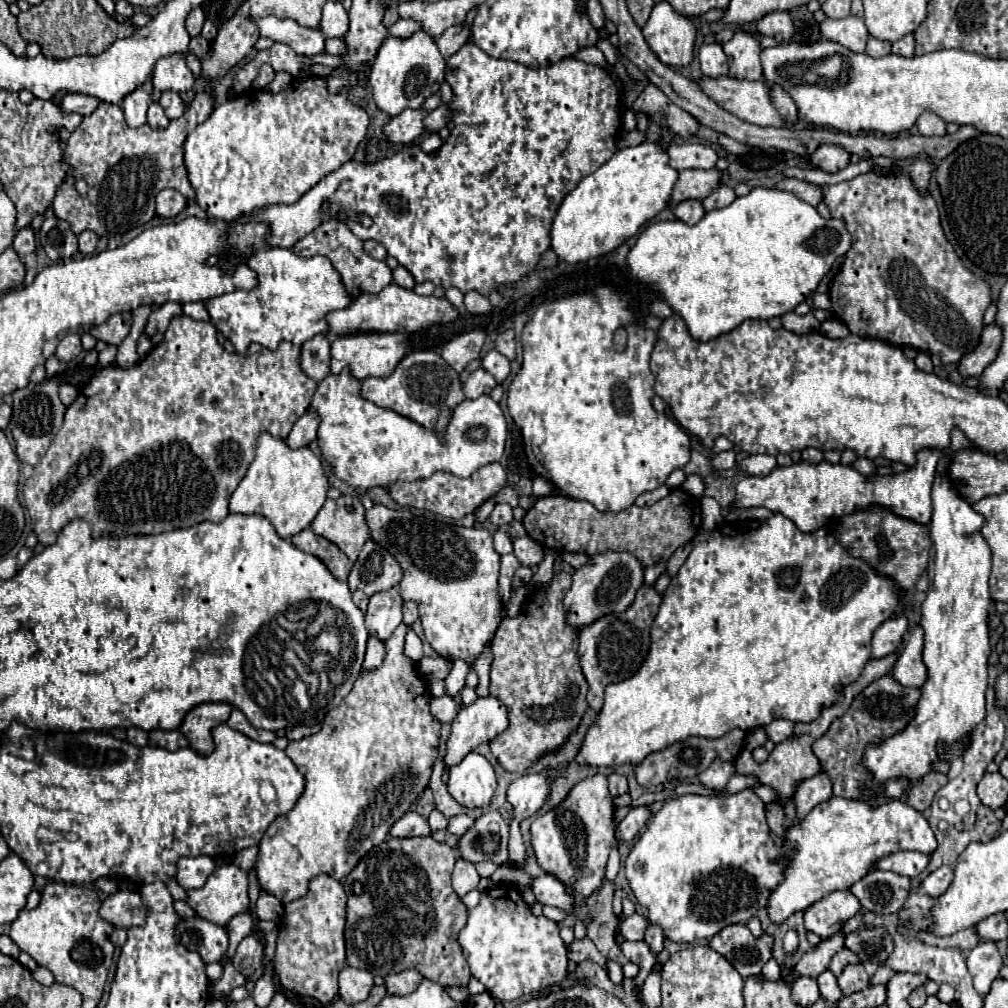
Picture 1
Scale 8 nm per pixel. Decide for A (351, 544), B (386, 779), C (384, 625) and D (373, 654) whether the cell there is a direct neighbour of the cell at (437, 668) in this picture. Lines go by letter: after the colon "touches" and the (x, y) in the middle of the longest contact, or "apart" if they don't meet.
A: apart
B: touches (419, 674)
C: apart
D: apart

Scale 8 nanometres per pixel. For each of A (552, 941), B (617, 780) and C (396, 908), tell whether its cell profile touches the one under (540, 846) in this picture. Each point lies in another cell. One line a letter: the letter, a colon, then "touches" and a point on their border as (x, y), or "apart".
A: apart
B: touches (608, 788)
C: apart

